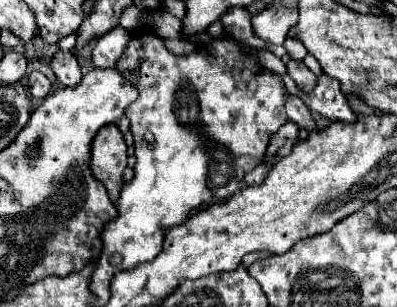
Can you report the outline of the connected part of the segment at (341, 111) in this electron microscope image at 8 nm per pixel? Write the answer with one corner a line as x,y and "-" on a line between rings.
287,74
282,76
282,81
290,94
302,98
304,104
312,112
318,112
328,122
356,122
358,116
348,106
342,90
340,90
340,84
334,78
330,78
326,74
320,74
314,90
308,93
301,91

